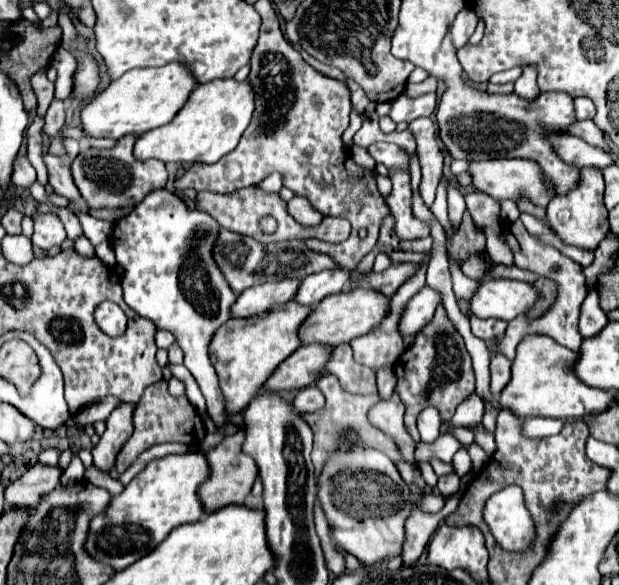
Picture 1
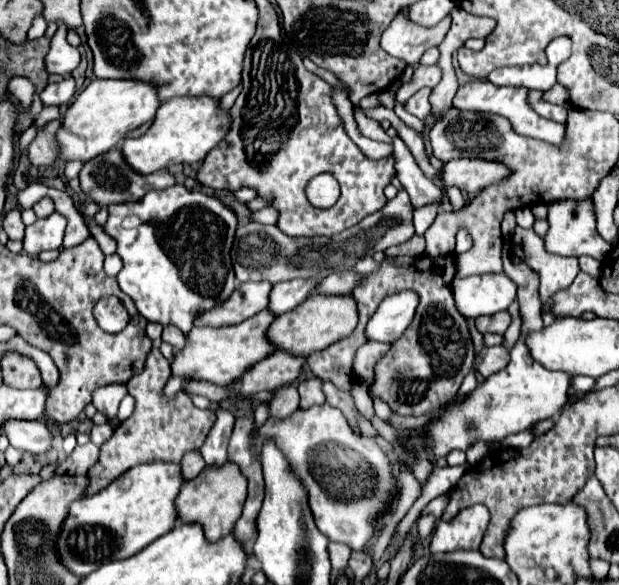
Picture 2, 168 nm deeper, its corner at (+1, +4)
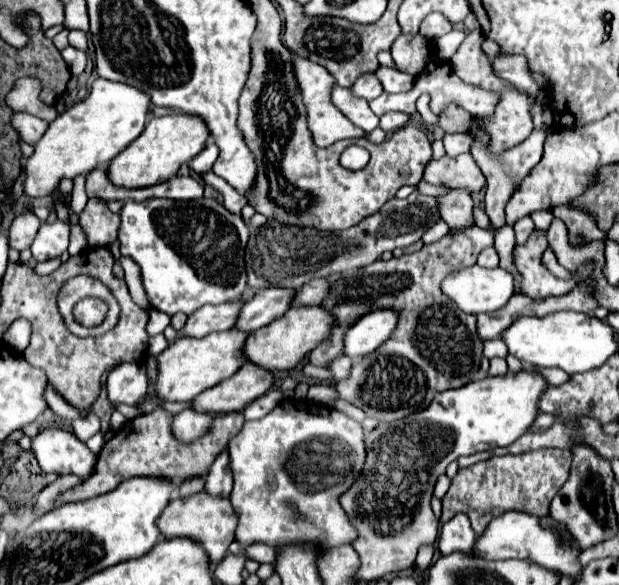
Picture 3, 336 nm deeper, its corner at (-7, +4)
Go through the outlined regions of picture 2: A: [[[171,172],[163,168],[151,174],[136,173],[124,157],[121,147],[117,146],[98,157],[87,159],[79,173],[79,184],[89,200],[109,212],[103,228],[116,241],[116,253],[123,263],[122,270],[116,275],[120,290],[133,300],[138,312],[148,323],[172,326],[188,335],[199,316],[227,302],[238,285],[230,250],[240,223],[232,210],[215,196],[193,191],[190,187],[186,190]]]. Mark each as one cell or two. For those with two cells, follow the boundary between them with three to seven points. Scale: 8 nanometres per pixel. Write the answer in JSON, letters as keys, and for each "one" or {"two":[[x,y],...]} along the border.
{"A":{"two":[[178,181],[165,188],[149,189],[139,199],[112,203],[106,208]]}}

